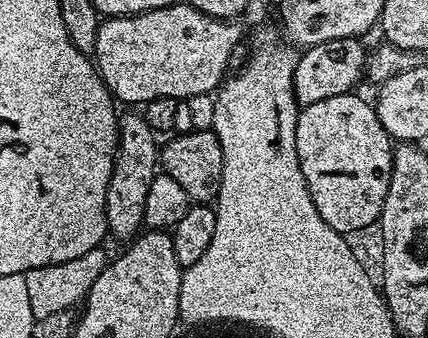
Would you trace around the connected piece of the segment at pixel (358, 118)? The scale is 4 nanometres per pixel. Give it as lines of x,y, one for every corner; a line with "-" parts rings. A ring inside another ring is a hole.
355,92
334,95
331,99
318,99
318,103
303,106
296,114
296,150
302,175
308,184
310,199
318,207
318,215
334,227
334,231
353,235
359,229
368,229
380,220
382,203
390,187
394,142
386,127
376,114
376,106
371,100
363,101

